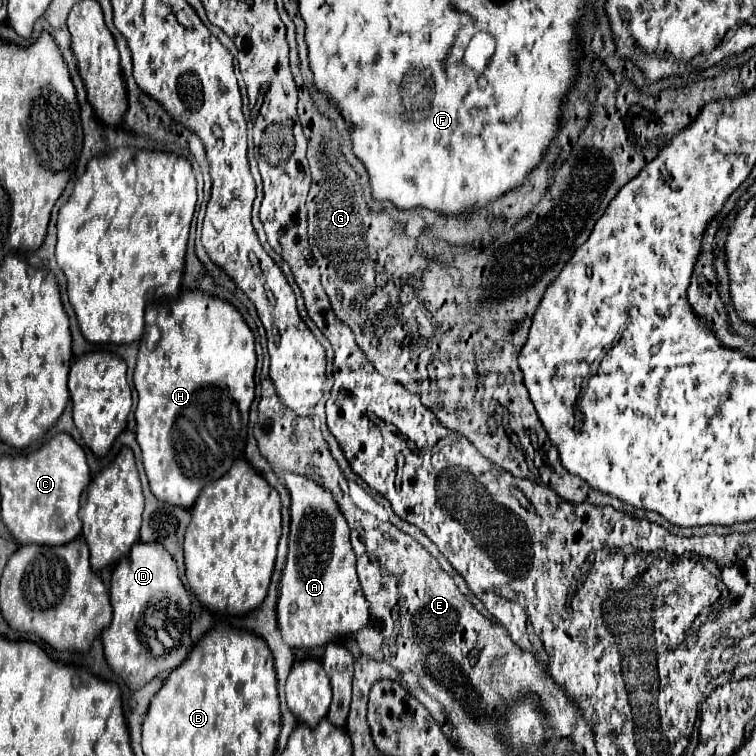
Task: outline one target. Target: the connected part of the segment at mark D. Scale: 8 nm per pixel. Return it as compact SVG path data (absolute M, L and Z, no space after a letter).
M137 541L129 555L121 559L111 575L111 605L113 621L101 631L101 641L105 649L105 659L109 667L127 683L131 691L141 689L145 683L161 675L163 671L173 671L191 653L193 643L189 637L191 629L191 599L181 583L175 559L161 547L161 543L141 543Z

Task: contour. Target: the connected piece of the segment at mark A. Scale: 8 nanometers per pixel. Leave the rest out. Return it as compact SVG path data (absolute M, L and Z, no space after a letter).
M283 471L285 487L291 495L291 537L289 537L289 555L283 567L281 585L279 585L279 601L277 601L277 621L283 633L283 641L289 647L319 647L327 645L329 641L357 633L369 619L369 605L363 597L361 583L355 569L355 555L349 543L349 527L333 493L313 479L305 475L297 475L291 471Z

